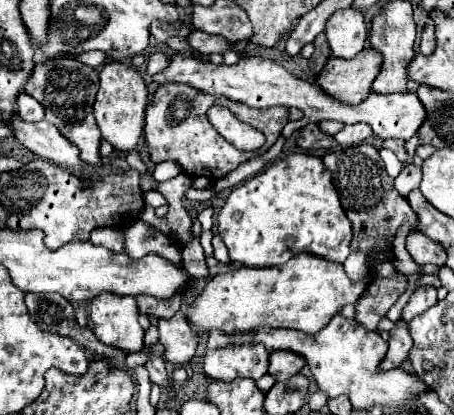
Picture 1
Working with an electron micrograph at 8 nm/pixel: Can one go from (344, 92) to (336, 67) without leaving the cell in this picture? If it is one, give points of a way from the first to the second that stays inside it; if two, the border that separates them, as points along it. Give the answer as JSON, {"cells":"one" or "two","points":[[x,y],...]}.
{"cells":"one","points":[[343,78]]}

